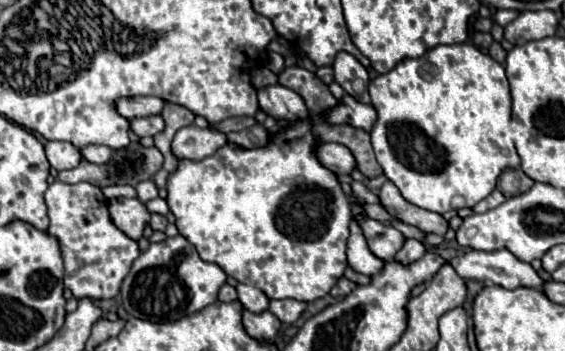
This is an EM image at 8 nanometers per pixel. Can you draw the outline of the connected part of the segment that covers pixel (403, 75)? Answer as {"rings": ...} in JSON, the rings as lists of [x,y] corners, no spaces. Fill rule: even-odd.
{"rings":[[[471,42],[441,44],[421,58],[403,60],[391,72],[371,80],[367,90],[379,114],[371,130],[377,162],[411,204],[445,214],[453,210],[455,196],[465,196],[465,206],[471,208],[495,190],[497,178],[505,168],[519,168],[511,134],[511,92],[505,68]]]}

